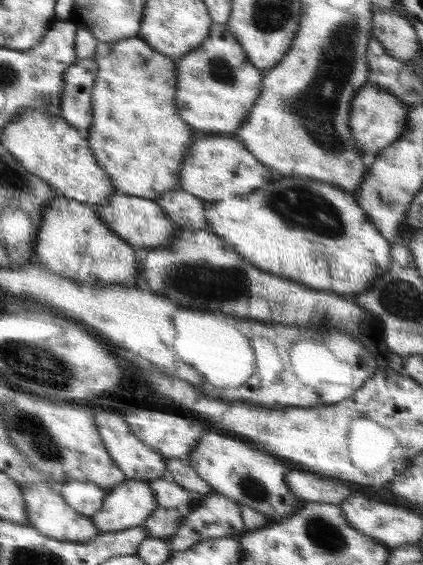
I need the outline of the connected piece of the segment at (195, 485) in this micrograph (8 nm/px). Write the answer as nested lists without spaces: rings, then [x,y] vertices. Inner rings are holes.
[[[167,458],[166,478],[186,488],[188,491],[203,498],[213,494],[214,490],[209,483],[199,477],[199,473],[189,465],[188,461],[178,458]]]

